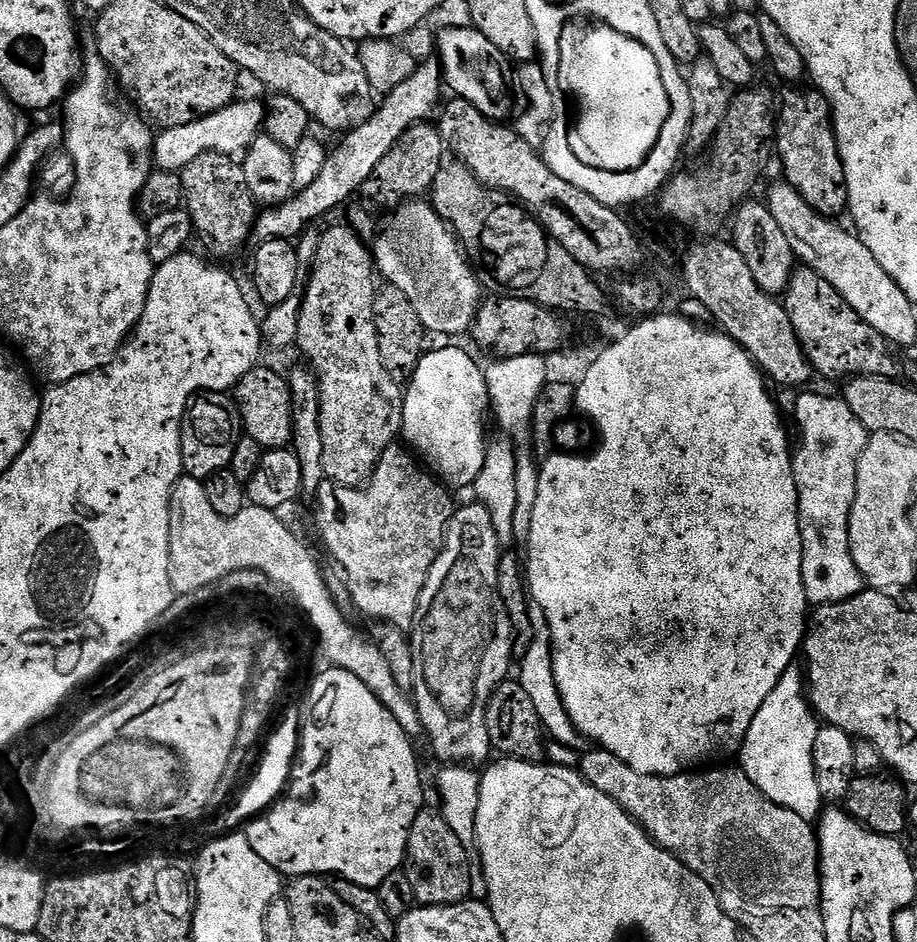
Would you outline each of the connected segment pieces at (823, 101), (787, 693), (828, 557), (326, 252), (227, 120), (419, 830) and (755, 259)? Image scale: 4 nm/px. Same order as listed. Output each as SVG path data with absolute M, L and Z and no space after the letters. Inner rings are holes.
M788 86L778 104L778 119L776 122L776 151L778 164L784 167L783 179L788 182L806 200L820 216L836 218L848 207L848 187L846 174L842 166L840 151L836 145L836 133L832 123L832 107L828 99L818 90L805 86Z
M793 666L782 674L778 686L770 690L770 698L762 702L762 710L754 714L754 722L750 722L750 730L738 753L738 764L770 802L794 810L798 818L816 822L822 815L822 797L814 774L814 738L818 738L822 724L812 711L805 673L798 668Z
M804 390L796 400L800 449L792 458L798 490L802 534L802 586L809 605L846 602L865 591L866 581L850 554L850 510L858 482L858 458L866 450L869 432L854 418L854 410L839 395L819 396Z
M336 224L319 233L318 250L310 265L312 277L308 280L308 289L302 292L296 344L305 356L301 357L314 369L320 383L324 475L333 484L358 488L368 483L384 451L393 447L401 435L404 427L404 392L401 381L394 379L382 362L374 314L378 273L369 245L360 241L355 227L345 224Z
M256 100L240 103L233 102L214 114L206 114L206 118L186 122L186 126L163 129L154 140L155 167L162 172L180 172L194 158L206 152L220 152L231 157L247 152L265 127L265 105Z
M425 806L410 826L406 871L414 886L417 905L433 908L461 904L472 896L472 861L466 846L458 842L458 834L450 830L443 811L439 807Z
M748 198L735 209L734 219L731 221L731 243L736 245L738 254L746 258L746 266L750 266L750 274L754 274L754 282L762 286L767 296L779 297L787 292L788 283L792 277L798 261L790 248L789 239L782 234L777 219L771 214L767 203L763 199Z

